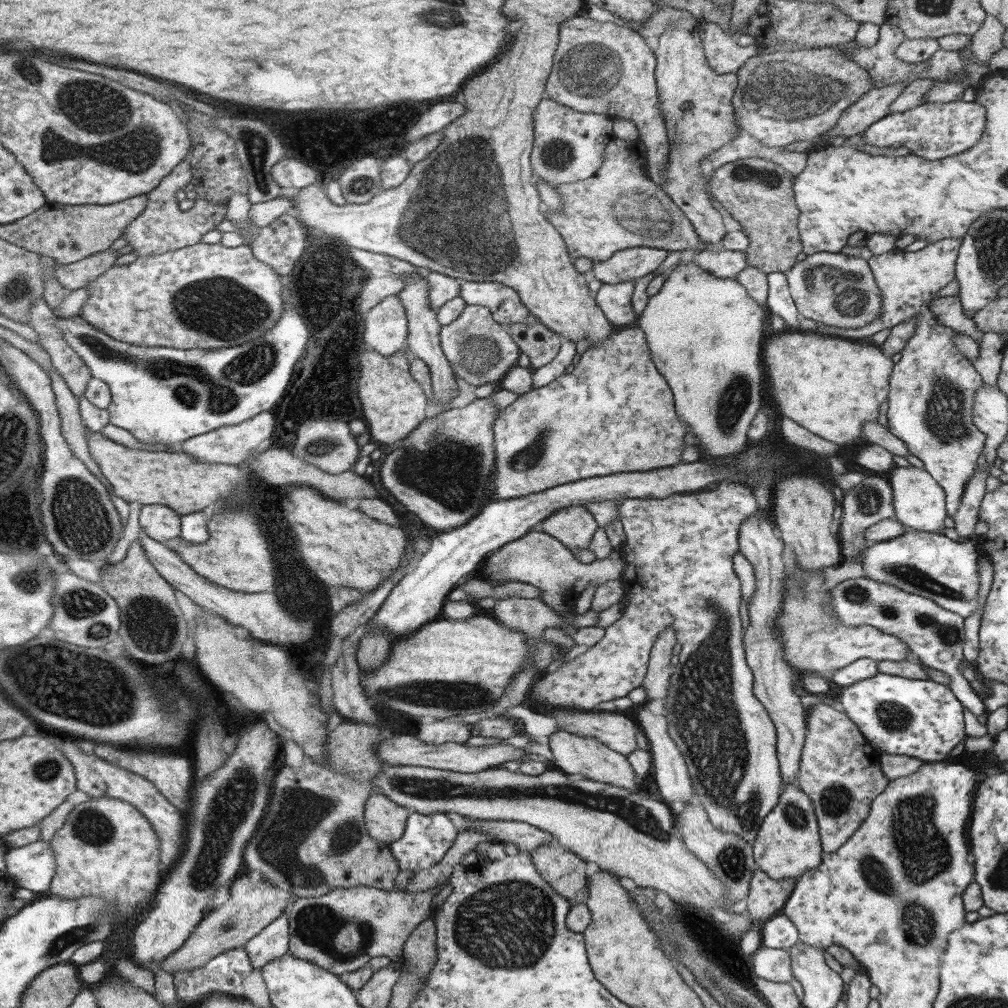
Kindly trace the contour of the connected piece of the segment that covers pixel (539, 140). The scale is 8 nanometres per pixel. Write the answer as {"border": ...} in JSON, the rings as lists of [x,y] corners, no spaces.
{"border":[[[546,96],[538,102],[532,121],[530,167],[534,182],[544,180],[557,186],[589,178],[599,168],[604,148],[614,138],[613,120],[607,115],[581,114]]]}

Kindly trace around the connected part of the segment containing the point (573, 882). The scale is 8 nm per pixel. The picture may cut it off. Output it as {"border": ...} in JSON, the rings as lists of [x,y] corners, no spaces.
{"border":[[[556,844],[541,845],[534,851],[526,853],[529,855],[530,862],[532,862],[537,874],[539,874],[560,897],[571,900],[571,898],[575,898],[579,892],[586,890],[585,861],[580,859],[577,855]]]}

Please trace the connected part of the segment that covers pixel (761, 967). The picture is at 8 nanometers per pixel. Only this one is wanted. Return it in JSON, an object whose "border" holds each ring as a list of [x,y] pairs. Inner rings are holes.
{"border":[[[760,947],[749,957],[755,977],[775,983],[787,983],[794,976],[786,949]]]}

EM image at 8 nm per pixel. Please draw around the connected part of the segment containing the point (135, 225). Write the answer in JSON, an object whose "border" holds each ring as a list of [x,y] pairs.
{"border":[[[182,162],[174,169],[173,173],[163,180],[158,189],[149,193],[147,210],[124,230],[124,238],[138,257],[163,255],[199,243],[200,238],[205,233],[214,230],[219,222],[225,220],[225,210],[227,210],[227,204],[225,203],[211,203],[207,199],[195,198],[193,207],[187,211],[180,210],[177,192],[181,191],[190,182],[190,178],[190,166],[188,162]]]}

